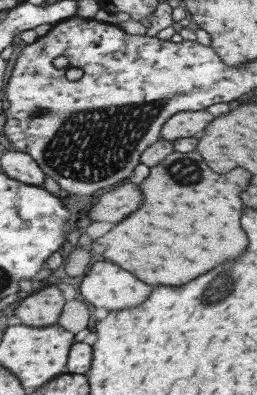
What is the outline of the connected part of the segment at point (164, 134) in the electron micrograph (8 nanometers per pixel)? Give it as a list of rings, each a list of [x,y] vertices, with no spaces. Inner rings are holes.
[[[207,110],[178,111],[169,116],[161,126],[160,137],[171,141],[197,135],[213,117]]]

